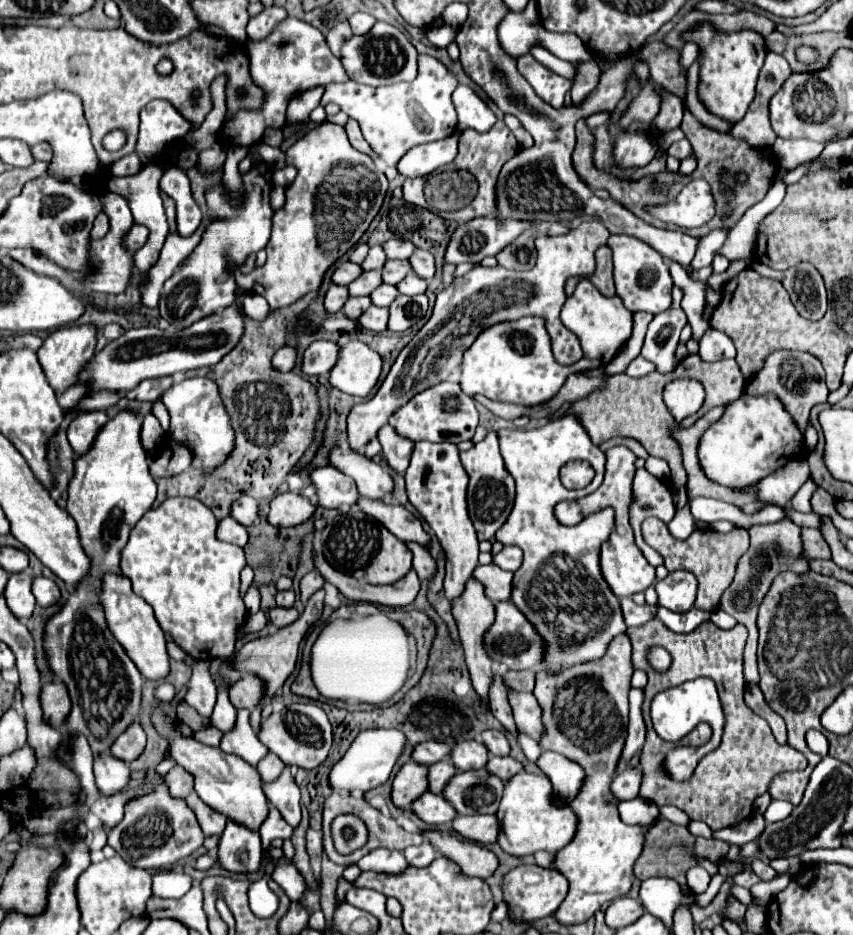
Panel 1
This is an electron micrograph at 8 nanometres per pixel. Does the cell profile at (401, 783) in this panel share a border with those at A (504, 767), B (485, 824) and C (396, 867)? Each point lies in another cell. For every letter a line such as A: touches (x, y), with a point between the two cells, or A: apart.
A: apart
B: apart
C: apart

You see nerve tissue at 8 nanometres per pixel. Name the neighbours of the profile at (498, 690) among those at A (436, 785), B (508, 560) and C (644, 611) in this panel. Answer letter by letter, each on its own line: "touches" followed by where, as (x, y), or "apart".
A: apart
B: apart
C: apart

